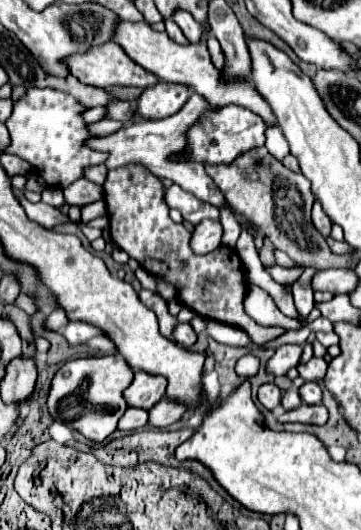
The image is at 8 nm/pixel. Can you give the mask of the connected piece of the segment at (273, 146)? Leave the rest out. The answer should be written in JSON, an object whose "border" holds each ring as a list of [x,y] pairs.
{"border":[[[278,127],[266,131],[266,149],[278,159],[284,159],[284,155],[288,155],[288,141]]]}

